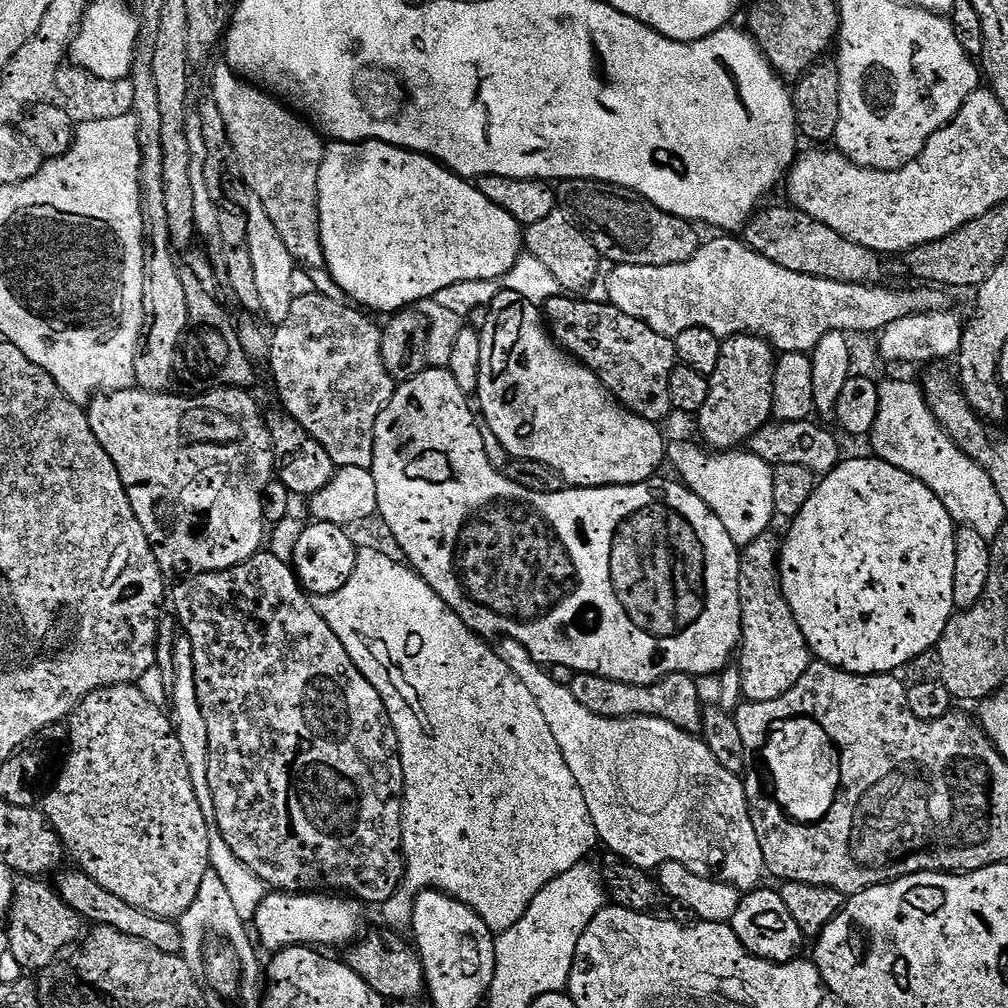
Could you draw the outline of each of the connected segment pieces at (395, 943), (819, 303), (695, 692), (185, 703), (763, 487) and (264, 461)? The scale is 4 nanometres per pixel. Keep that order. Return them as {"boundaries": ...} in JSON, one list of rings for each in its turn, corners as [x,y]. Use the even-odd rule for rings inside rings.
{"boundaries":[[[[379,926],[373,932],[365,931],[355,942],[347,945],[348,953],[342,956],[344,963],[358,974],[370,986],[389,1002],[395,1000],[416,1000],[426,992],[424,967],[420,961],[420,953],[407,939],[403,940],[399,931],[387,926]],[[368,932],[368,933],[367,933]],[[408,943],[408,944],[407,944]]],[[[716,234],[713,240],[705,239],[701,243],[700,248],[694,254],[694,258],[690,258],[686,262],[678,262],[674,266],[634,266],[633,264],[617,264],[611,270],[608,276],[608,296],[607,299],[618,310],[622,310],[622,314],[630,314],[630,318],[638,318],[638,322],[646,322],[646,326],[650,326],[650,330],[654,330],[663,336],[671,336],[675,338],[678,334],[682,334],[682,330],[690,330],[691,328],[705,328],[710,330],[715,336],[721,338],[731,338],[734,336],[743,336],[751,334],[753,336],[763,336],[777,353],[786,352],[807,352],[813,353],[818,342],[830,334],[832,331],[838,331],[845,334],[853,334],[852,332],[873,332],[879,334],[883,332],[886,326],[890,326],[890,322],[898,322],[898,318],[906,318],[910,314],[926,314],[927,312],[938,312],[949,307],[947,291],[941,290],[936,286],[916,286],[920,288],[884,288],[885,286],[873,286],[870,284],[847,284],[846,282],[834,282],[833,280],[823,280],[817,276],[803,276],[794,270],[786,270],[782,266],[778,266],[774,262],[770,262],[770,258],[766,258],[762,254],[755,252],[749,244],[745,244],[743,239],[736,240],[732,234]]],[[[578,672],[574,678],[571,689],[574,698],[586,706],[586,710],[594,710],[594,714],[622,718],[623,716],[657,716],[674,726],[678,726],[683,732],[699,734],[702,730],[702,718],[704,717],[705,701],[700,701],[700,688],[697,677],[688,675],[687,672],[675,672],[669,676],[663,676],[653,684],[627,684],[618,682],[614,678],[602,678],[598,674]]],[[[179,635],[175,642],[174,652],[175,662],[175,690],[171,694],[166,690],[166,682],[162,682],[162,670],[151,668],[142,674],[138,681],[138,687],[154,706],[164,708],[167,700],[172,700],[174,710],[172,714],[176,726],[176,733],[182,745],[183,758],[186,760],[187,769],[190,770],[190,780],[193,783],[195,797],[202,807],[203,818],[207,822],[207,833],[210,839],[210,864],[209,867],[218,874],[223,881],[227,892],[233,901],[237,915],[245,922],[255,919],[258,906],[261,905],[268,893],[267,885],[263,884],[249,868],[235,857],[230,846],[226,845],[226,840],[218,830],[217,815],[214,811],[214,798],[211,797],[209,782],[209,731],[206,727],[206,718],[202,715],[202,708],[198,705],[197,683],[194,679],[194,658],[193,647],[188,636]]],[[[676,440],[673,444],[671,441],[666,448],[667,463],[676,467],[675,475],[684,487],[698,494],[698,498],[718,514],[735,544],[743,546],[754,542],[754,538],[769,531],[772,520],[777,519],[773,465],[747,450],[709,450],[697,444],[692,440]]],[[[131,387],[123,388],[117,392],[105,390],[92,397],[91,404],[87,405],[86,411],[88,413],[88,421],[90,422],[90,430],[94,430],[94,438],[98,438],[98,442],[102,442],[102,446],[106,450],[106,454],[110,454],[110,458],[114,462],[114,466],[118,466],[118,478],[122,478],[122,486],[126,486],[126,494],[130,498],[130,506],[134,506],[134,514],[138,514],[138,522],[142,522],[142,530],[146,530],[146,538],[150,542],[150,546],[154,550],[154,558],[158,558],[158,566],[165,572],[165,574],[172,574],[177,572],[177,577],[184,578],[189,574],[197,572],[217,572],[218,570],[226,570],[238,566],[242,562],[246,562],[257,552],[261,551],[263,542],[266,540],[266,525],[264,522],[264,515],[262,514],[262,490],[266,490],[266,486],[274,478],[274,469],[277,467],[278,461],[276,453],[272,446],[272,435],[268,429],[268,421],[265,413],[260,413],[260,408],[256,405],[256,400],[252,397],[251,391],[242,388],[214,388],[211,392],[200,392],[199,394],[192,394],[196,396],[172,396],[171,391],[167,392],[146,392],[142,388]]]]}

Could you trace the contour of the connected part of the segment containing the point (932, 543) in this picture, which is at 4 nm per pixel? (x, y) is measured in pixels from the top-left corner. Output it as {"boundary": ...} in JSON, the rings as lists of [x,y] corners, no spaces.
{"boundary":[[[841,459],[839,466],[817,483],[806,506],[802,506],[797,516],[791,517],[792,529],[789,530],[788,537],[783,537],[780,545],[780,581],[783,584],[784,597],[790,602],[790,608],[798,618],[798,626],[802,626],[802,634],[813,657],[819,663],[863,676],[895,673],[906,662],[910,662],[910,658],[918,658],[918,654],[933,651],[940,643],[950,618],[957,611],[954,602],[954,560],[958,527],[956,521],[952,519],[946,506],[942,506],[942,502],[918,478],[906,474],[906,470],[898,470],[898,466],[890,466],[885,460],[871,459]]]}

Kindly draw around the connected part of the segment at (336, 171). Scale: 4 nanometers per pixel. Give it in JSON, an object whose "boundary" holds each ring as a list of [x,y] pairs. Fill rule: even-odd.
{"boundary":[[[360,140],[356,144],[329,143],[325,147],[322,170],[318,174],[318,198],[320,199],[318,210],[320,211],[324,268],[332,275],[333,282],[345,292],[343,295],[353,305],[364,310],[371,310],[373,313],[395,314],[409,306],[419,305],[416,304],[419,300],[431,301],[438,294],[438,290],[446,290],[446,286],[454,286],[458,282],[498,278],[512,269],[524,248],[522,225],[513,216],[506,214],[506,210],[502,210],[502,206],[494,206],[494,202],[490,202],[490,198],[486,198],[486,194],[482,194],[471,179],[451,172],[440,161],[434,160],[430,156],[424,156],[420,152],[411,152],[398,146],[390,146],[381,140]]]}

